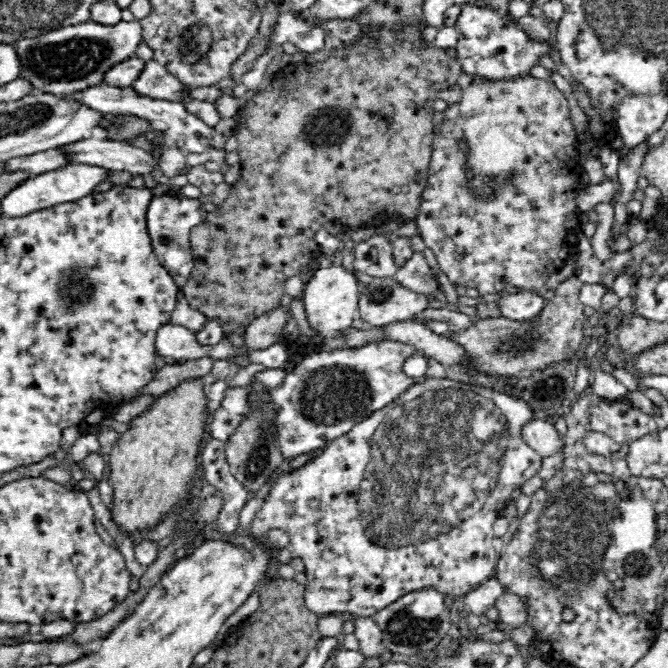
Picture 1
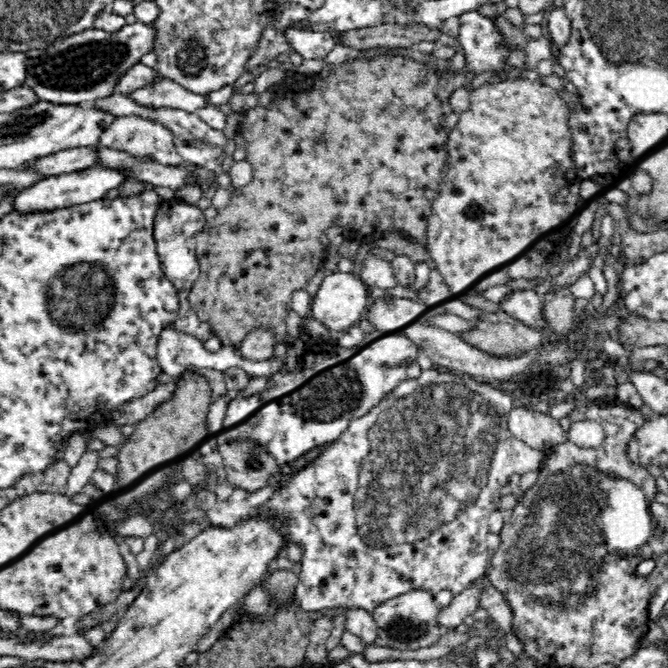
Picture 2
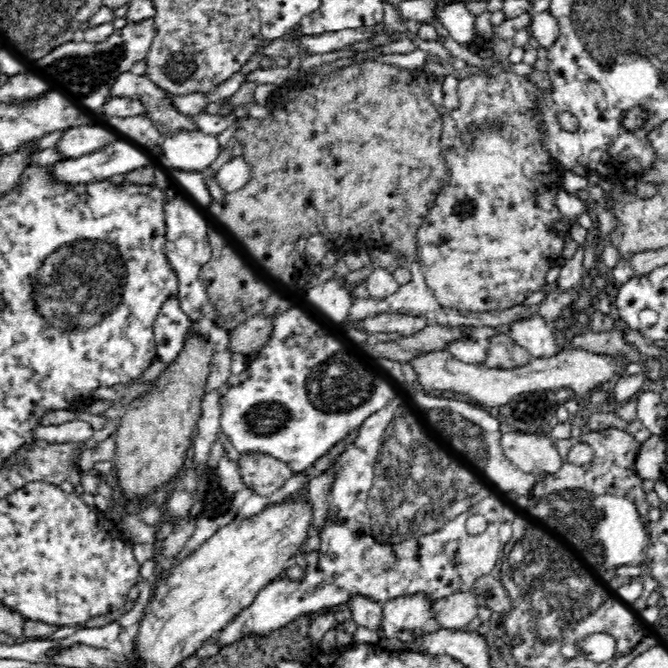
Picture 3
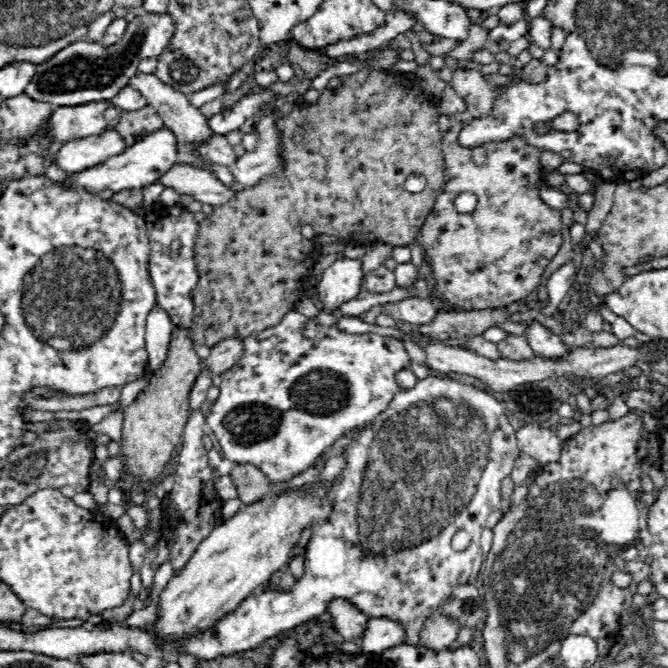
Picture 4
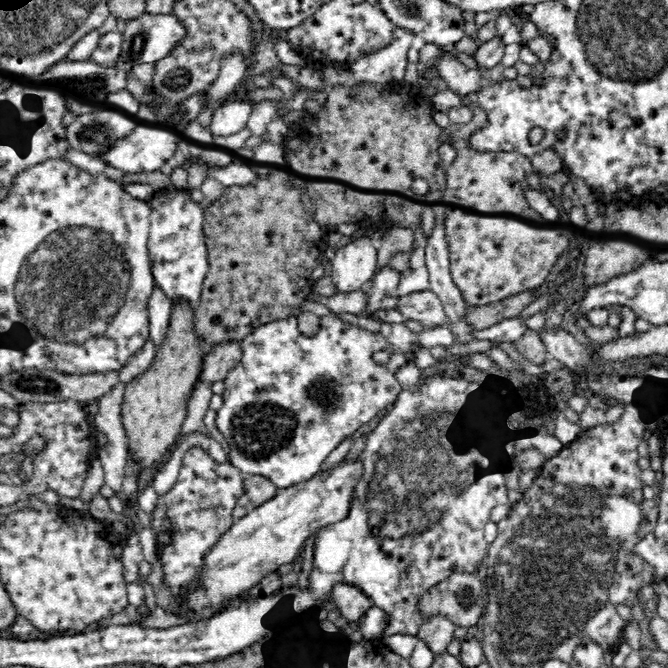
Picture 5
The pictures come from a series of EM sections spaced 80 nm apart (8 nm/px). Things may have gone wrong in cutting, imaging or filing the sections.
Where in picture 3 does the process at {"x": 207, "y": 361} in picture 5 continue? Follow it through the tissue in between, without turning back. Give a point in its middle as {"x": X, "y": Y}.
{"x": 250, "y": 337}

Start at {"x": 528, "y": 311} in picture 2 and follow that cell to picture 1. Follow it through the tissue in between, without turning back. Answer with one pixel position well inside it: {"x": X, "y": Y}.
{"x": 522, "y": 305}

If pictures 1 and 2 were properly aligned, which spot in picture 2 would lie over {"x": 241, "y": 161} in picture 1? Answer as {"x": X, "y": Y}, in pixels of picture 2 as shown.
{"x": 244, "y": 165}

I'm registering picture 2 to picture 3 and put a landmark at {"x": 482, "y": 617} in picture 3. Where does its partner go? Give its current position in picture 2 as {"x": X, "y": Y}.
{"x": 471, "y": 622}

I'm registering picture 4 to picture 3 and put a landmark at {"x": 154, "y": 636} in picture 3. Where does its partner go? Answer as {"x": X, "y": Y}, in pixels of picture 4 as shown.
{"x": 150, "y": 634}

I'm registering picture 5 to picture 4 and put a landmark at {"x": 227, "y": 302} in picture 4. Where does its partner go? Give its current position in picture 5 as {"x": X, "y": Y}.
{"x": 233, "y": 289}

